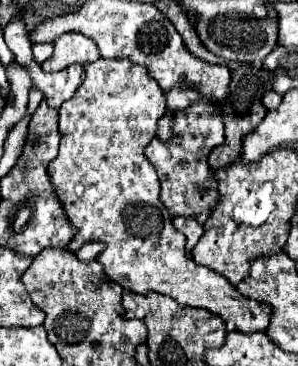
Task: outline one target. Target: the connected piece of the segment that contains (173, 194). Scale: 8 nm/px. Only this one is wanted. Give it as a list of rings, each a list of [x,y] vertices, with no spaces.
[[[203,99],[189,103],[185,111],[173,115],[173,135],[167,143],[159,143],[157,137],[145,147],[145,157],[155,167],[161,181],[161,203],[173,215],[203,215],[209,213],[219,199],[217,181],[207,165],[207,155],[215,145],[223,143],[223,115],[221,111]]]

